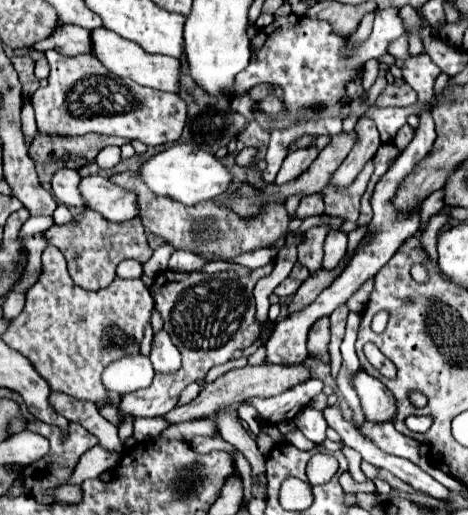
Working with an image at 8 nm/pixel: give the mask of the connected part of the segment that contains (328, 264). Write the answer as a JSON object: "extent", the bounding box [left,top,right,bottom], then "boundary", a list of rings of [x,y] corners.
{"extent":[322,234,348,268],"boundary":[[[328,234],[326,242],[324,242],[322,266],[324,268],[334,268],[344,258],[346,246],[348,246],[348,236],[346,234]]]}

